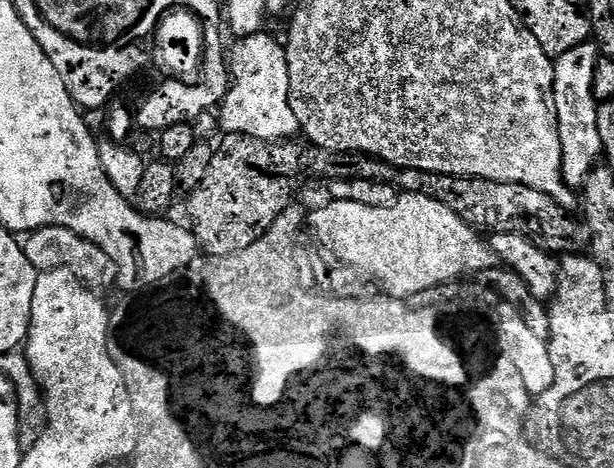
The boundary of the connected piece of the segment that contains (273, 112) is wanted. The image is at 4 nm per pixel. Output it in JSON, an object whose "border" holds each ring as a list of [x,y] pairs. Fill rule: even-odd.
{"border":[[[263,30],[235,39],[234,49],[229,49],[228,71],[231,81],[220,105],[221,131],[248,134],[252,138],[271,142],[286,142],[297,137],[300,129],[288,98],[286,49],[281,39],[277,40],[268,33],[269,31]]]}

